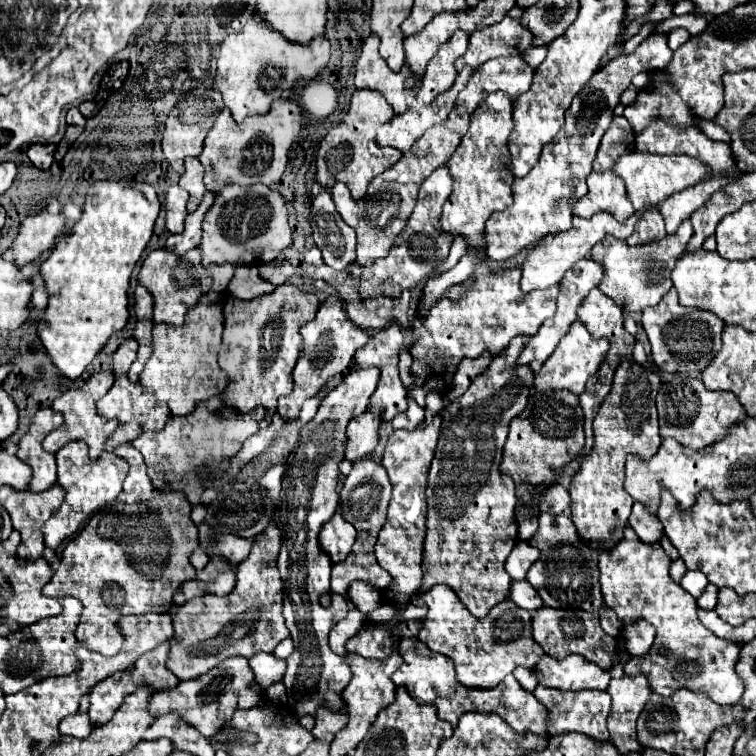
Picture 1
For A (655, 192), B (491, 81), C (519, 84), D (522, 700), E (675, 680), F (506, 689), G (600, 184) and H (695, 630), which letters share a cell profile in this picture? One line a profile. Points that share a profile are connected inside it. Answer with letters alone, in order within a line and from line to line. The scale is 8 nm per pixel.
A
B C
D F
E H
G

